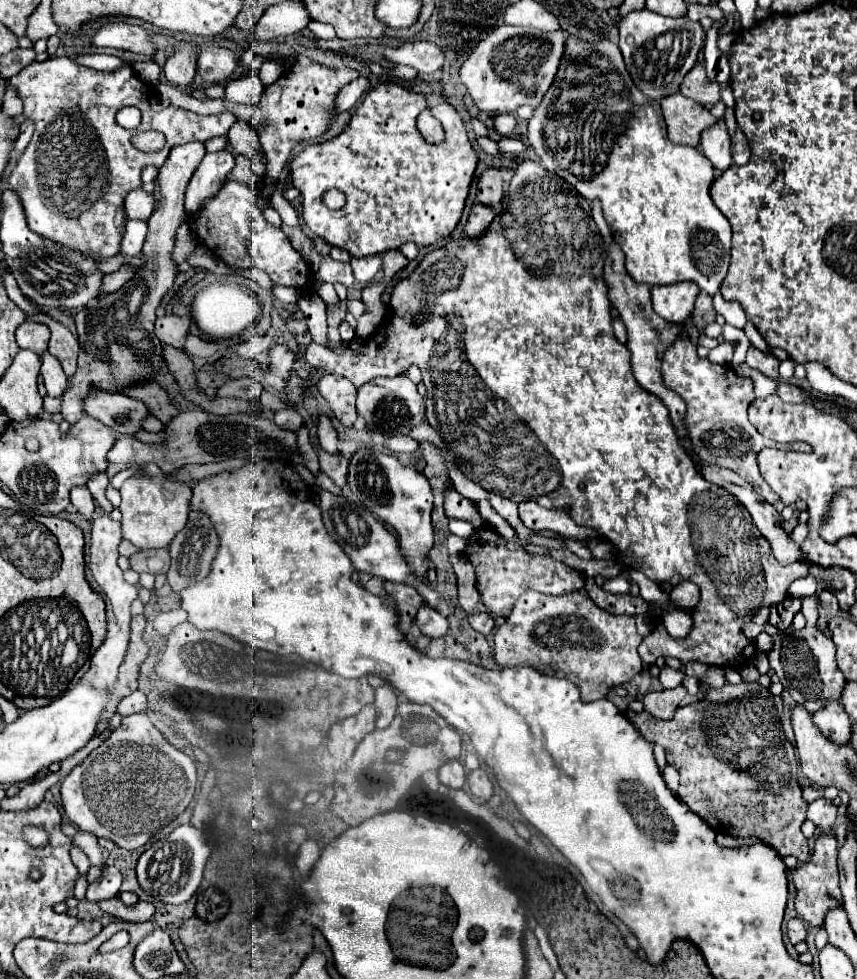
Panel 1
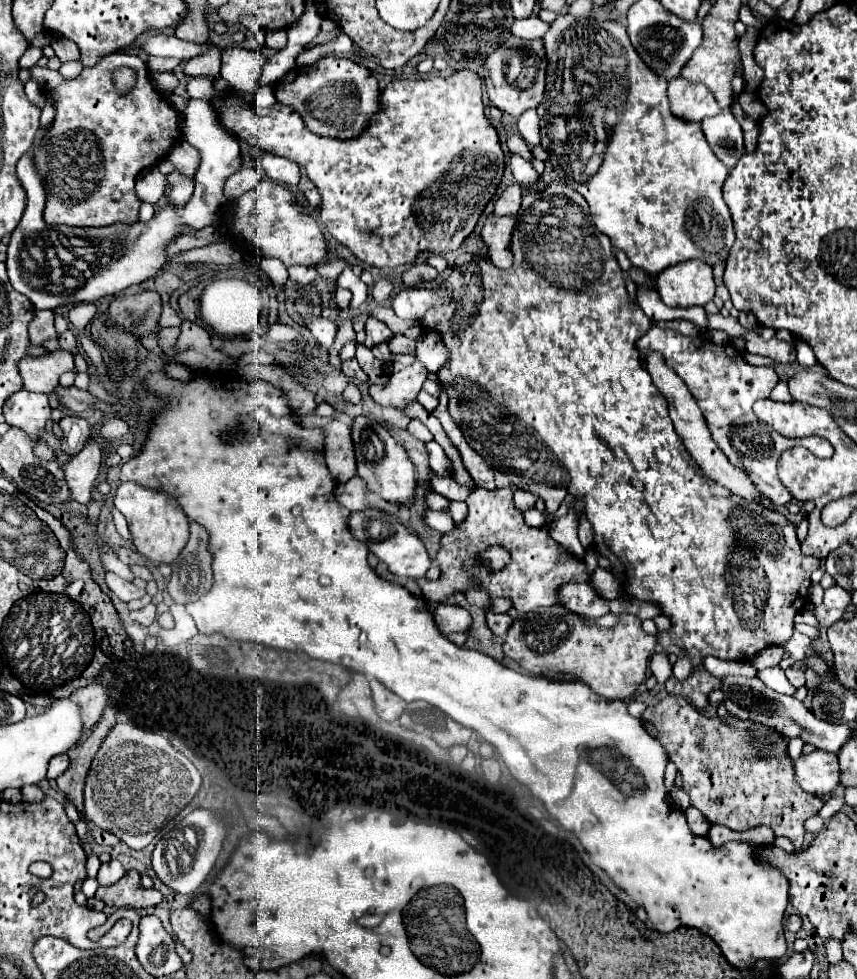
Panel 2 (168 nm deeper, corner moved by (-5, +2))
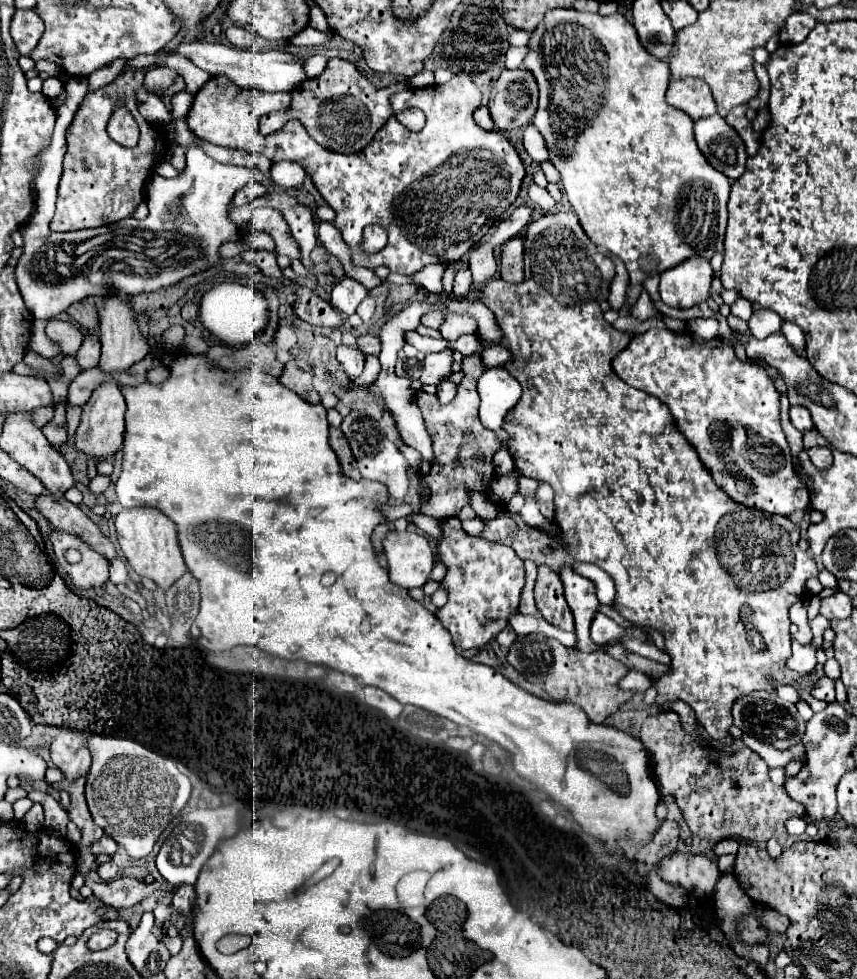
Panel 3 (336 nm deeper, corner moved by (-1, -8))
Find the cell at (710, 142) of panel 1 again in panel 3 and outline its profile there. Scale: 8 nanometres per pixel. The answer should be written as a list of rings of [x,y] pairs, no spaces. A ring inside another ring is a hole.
[[[718,113],[694,123],[694,135],[698,149],[708,159],[708,163],[724,173],[730,181],[736,181],[746,171],[746,145]]]

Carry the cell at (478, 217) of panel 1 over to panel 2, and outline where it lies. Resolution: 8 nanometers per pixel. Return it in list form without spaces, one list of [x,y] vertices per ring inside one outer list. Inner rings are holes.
[[[490,213],[482,225],[480,241],[488,249],[488,259],[500,269],[508,269],[512,265],[512,253],[508,247],[514,221],[516,217],[500,217],[496,213]]]

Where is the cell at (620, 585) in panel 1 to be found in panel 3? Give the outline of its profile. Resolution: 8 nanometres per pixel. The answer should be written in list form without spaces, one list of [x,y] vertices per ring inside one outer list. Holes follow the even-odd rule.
[[[562,567],[560,579],[564,583],[564,597],[574,615],[574,633],[576,633],[576,649],[586,653],[604,653],[604,647],[590,639],[590,623],[598,611],[596,587],[592,581],[574,573],[570,567]]]

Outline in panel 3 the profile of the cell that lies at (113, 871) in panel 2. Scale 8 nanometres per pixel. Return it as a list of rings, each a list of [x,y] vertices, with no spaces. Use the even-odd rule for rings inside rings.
[[[114,861],[98,865],[98,875],[100,875],[102,881],[112,881],[118,875],[118,865]]]

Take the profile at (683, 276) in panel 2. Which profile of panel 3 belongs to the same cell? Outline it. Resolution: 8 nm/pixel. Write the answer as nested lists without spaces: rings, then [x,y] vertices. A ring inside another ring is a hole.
[[[686,259],[686,263],[660,275],[660,297],[670,307],[694,307],[710,297],[712,277],[714,271],[708,259]]]

